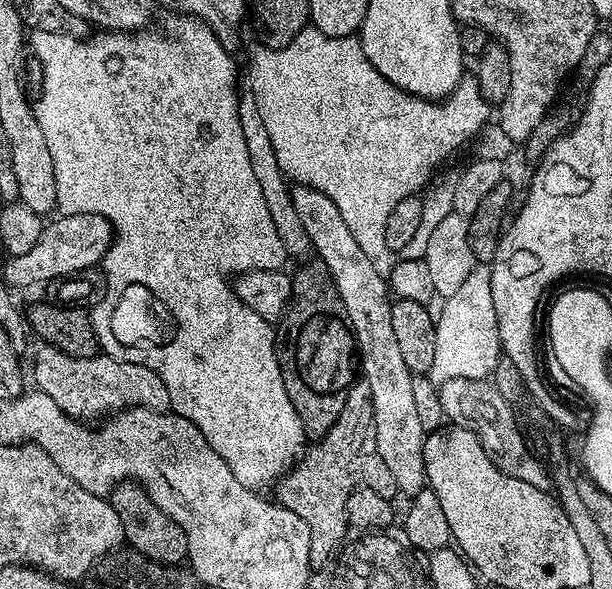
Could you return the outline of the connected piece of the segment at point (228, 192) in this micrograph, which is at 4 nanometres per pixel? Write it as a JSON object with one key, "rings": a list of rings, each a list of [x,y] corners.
{"rings":[[[195,16],[176,17],[171,25],[171,33],[119,33],[119,41],[99,41],[94,37],[84,39],[73,37],[70,33],[32,32],[29,49],[40,60],[43,72],[43,84],[37,93],[39,98],[36,96],[33,101],[35,118],[37,123],[41,123],[41,132],[45,134],[45,143],[49,146],[50,157],[53,158],[53,175],[57,179],[55,203],[58,212],[62,215],[88,213],[108,217],[114,230],[111,249],[101,262],[101,270],[107,276],[103,309],[90,310],[100,350],[113,359],[137,363],[161,375],[166,400],[171,400],[170,408],[199,428],[209,447],[213,447],[213,451],[217,451],[217,455],[221,455],[221,459],[229,463],[229,471],[237,475],[240,483],[245,483],[245,487],[256,491],[267,491],[270,485],[272,488],[299,460],[305,449],[305,434],[301,419],[289,399],[289,391],[285,391],[279,366],[276,330],[272,322],[261,319],[257,311],[243,304],[229,279],[254,269],[283,269],[289,256],[277,235],[272,216],[269,215],[264,196],[261,195],[260,184],[257,183],[252,164],[249,163],[249,152],[242,135],[241,119],[238,117],[237,86],[240,84],[240,66],[239,69],[235,66],[236,58],[225,51],[225,47],[218,42],[217,35],[206,22]]]}

